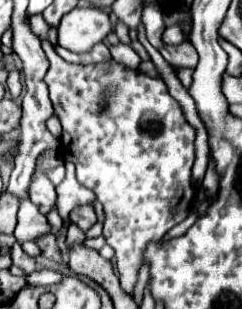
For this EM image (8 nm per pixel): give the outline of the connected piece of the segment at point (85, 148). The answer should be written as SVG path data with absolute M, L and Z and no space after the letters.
M42 41L42 47L50 61L50 71L46 73L50 99L54 103L54 113L62 123L60 153L76 165L78 181L92 189L104 205L104 237L116 251L120 285L126 293L132 293L146 243L162 239L176 223L180 223L188 215L196 197L196 189L190 185L196 129L186 121L180 103L168 93L162 79L148 77L138 69L126 69L114 61L72 65L66 63L50 43Z

